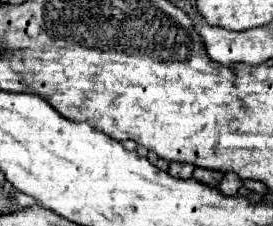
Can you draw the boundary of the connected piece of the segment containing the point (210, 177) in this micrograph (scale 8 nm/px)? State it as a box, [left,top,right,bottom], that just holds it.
[193,168,223,186]

